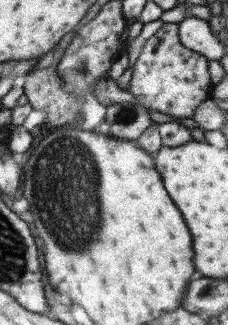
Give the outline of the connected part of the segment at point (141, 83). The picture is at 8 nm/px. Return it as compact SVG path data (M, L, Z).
M163 23L161 28L142 47L132 67L133 78L127 90L137 98L137 103L148 109L185 120L193 118L195 108L212 96L211 76L208 72L208 58L185 48L178 35L178 24Z

